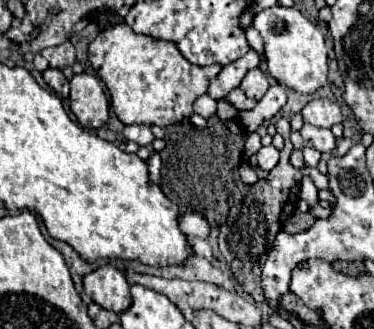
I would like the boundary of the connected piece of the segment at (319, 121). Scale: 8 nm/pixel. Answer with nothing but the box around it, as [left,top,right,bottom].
[302,99,342,127]

